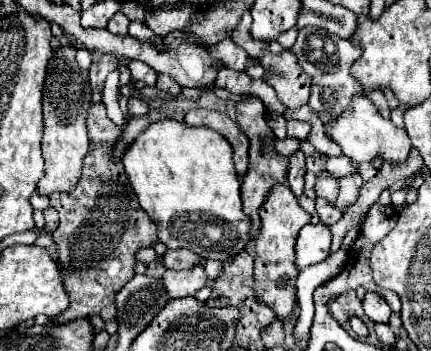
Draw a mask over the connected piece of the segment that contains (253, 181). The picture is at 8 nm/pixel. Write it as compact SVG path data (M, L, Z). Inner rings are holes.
M246 97L244 101L236 103L236 121L240 125L240 129L248 135L250 139L250 165L246 175L242 177L242 205L244 205L244 213L252 219L252 237L258 235L260 231L260 207L266 201L268 193L272 191L274 185L286 183L286 175L288 175L288 159L276 159L278 153L274 151L274 141L276 135L272 133L272 129L268 127L268 111L262 105L260 99L254 97Z

